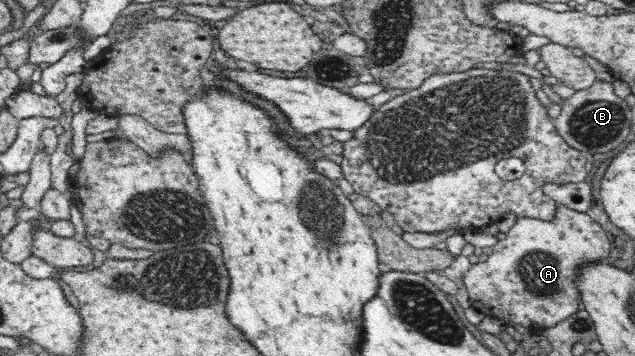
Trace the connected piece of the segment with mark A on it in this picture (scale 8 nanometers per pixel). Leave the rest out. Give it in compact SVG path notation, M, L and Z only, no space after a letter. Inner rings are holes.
M558 204L554 220L538 218L515 218L506 237L492 247L492 253L484 262L473 264L462 277L474 309L485 316L517 322L531 330L550 328L579 312L578 270L584 264L606 260L610 254L610 240L599 223L590 219L588 213L578 212Z

